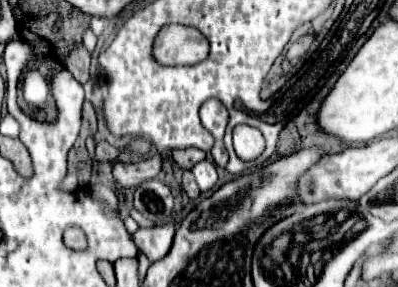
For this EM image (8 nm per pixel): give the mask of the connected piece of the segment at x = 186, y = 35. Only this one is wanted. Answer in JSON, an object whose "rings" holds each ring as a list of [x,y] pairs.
{"rings":[[[165,25],[153,43],[153,59],[161,65],[191,65],[209,55],[209,41],[187,25]]]}

